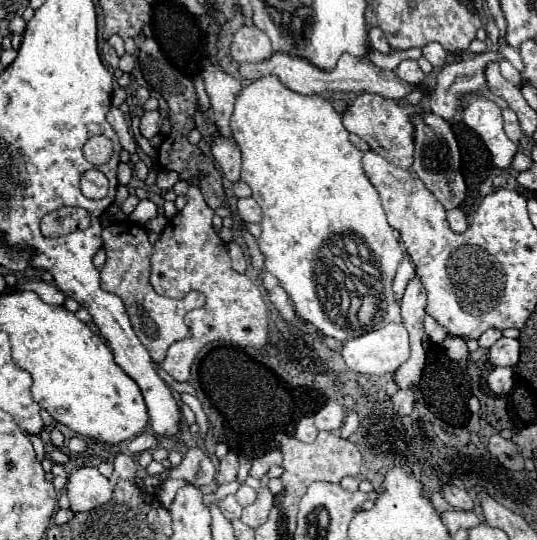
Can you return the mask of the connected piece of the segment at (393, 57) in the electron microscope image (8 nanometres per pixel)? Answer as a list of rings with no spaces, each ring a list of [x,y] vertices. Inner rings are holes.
[[[412,48],[412,50],[400,50],[400,52],[390,52],[390,54],[380,54],[376,50],[372,50],[368,54],[368,58],[378,66],[378,68],[384,68],[384,70],[394,70],[402,60],[406,58],[420,58],[422,56],[422,50],[420,48]]]

